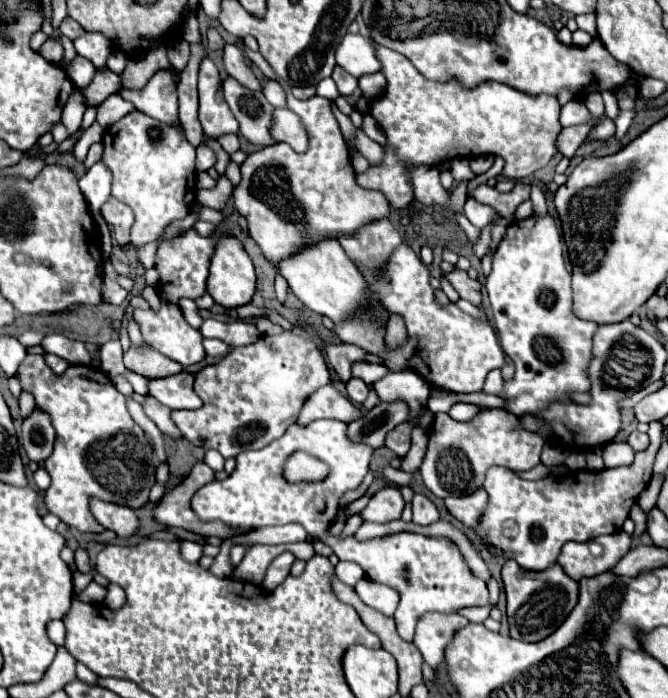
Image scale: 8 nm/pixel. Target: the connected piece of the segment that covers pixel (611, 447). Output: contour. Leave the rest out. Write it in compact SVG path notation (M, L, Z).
M608 442L604 446L604 466L614 468L620 464L630 464L634 456L634 450L626 442Z

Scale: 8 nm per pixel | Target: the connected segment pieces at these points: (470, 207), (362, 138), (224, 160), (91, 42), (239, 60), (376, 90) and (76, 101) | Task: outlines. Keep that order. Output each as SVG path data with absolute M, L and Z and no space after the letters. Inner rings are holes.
M468 196L466 206L464 206L464 216L476 226L476 228L484 228L492 218L494 218L494 208L490 208L488 204L478 202L476 198Z
M356 130L356 140L354 140L354 144L356 144L356 148L358 148L358 152L372 164L372 166L378 166L378 164L382 164L382 160L384 160L384 148L378 144L378 142L374 142L374 140L370 140L362 130Z
M216 139L207 140L206 145L214 151L217 156L217 162L215 164L215 169L220 176L225 175L226 167L229 162L229 155L222 149L220 144Z
M84 32L80 38L74 40L76 52L88 58L96 70L106 68L106 58L112 52L112 42L106 40L100 32Z
M224 46L224 68L226 72L236 78L242 86L248 86L250 90L260 90L260 82L256 80L256 76L252 74L252 70L248 68L246 60L244 60L244 52L238 46Z
M376 72L376 74L364 74L364 76L360 76L358 86L362 90L362 96L370 100L370 98L376 98L376 96L380 96L384 92L386 78L380 72Z
M74 90L64 106L64 112L62 112L62 122L66 124L68 128L68 134L72 136L80 124L82 124L82 116L84 116L84 110L86 110L86 102L84 102L84 94L82 90Z

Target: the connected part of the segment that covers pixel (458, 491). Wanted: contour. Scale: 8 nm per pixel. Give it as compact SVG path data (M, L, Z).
M482 408L472 420L458 422L450 414L436 414L434 424L428 430L428 450L420 466L426 488L438 498L468 496L484 486L484 474L490 466L510 466L514 472L524 472L540 464L540 452L544 440L524 430L518 424L516 414L508 414L504 408Z

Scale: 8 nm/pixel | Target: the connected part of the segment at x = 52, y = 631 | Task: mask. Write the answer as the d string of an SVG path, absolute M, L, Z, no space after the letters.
M52 620L47 625L47 634L52 643L54 643L57 647L63 646L66 638L66 629L61 620Z

